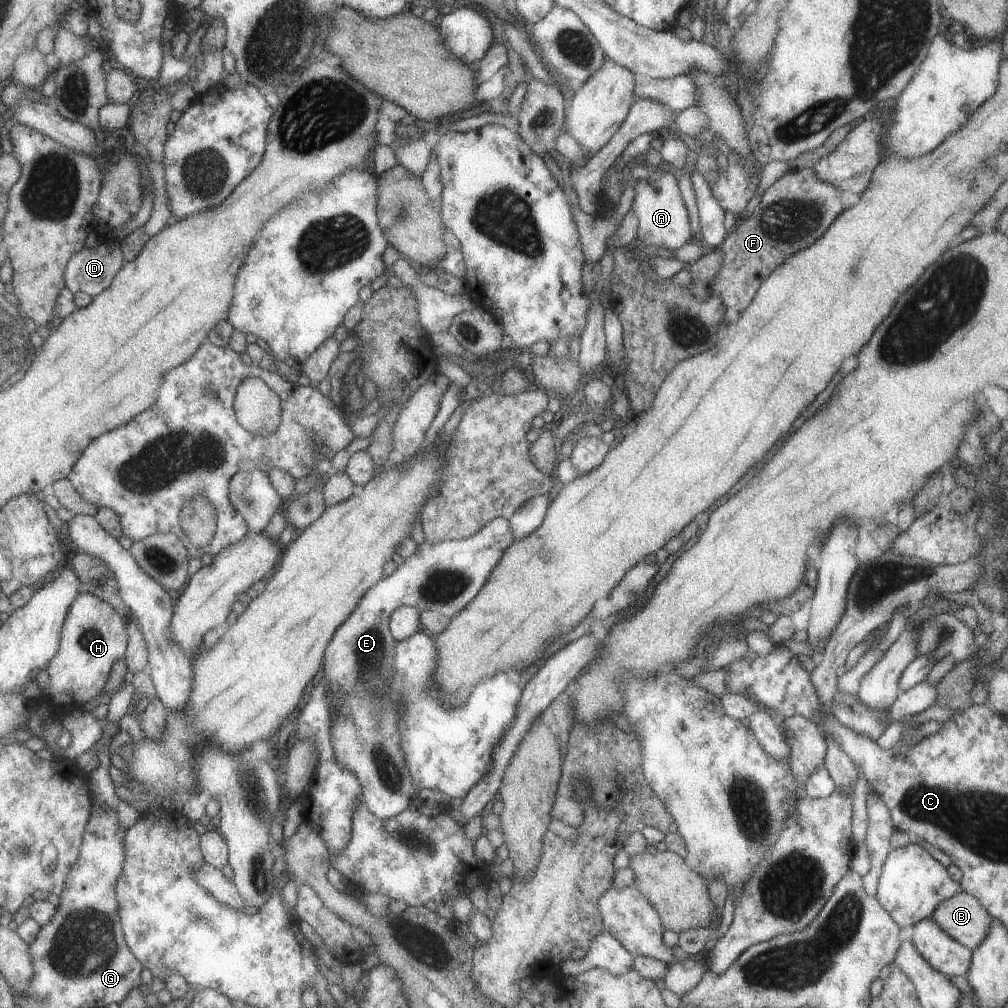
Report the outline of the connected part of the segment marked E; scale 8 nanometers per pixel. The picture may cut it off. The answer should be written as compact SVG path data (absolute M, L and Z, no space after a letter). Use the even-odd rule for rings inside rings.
M497 518L481 532L467 539L431 543L427 540L419 545L419 550L393 572L379 581L365 594L357 609L334 633L324 658L324 674L330 683L330 700L334 701L335 723L332 728L334 754L338 762L353 771L362 784L362 796L370 809L382 819L388 819L402 813L415 800L418 788L408 767L406 752L403 750L400 722L397 722L397 710L391 702L390 683L396 670L396 646L398 640L393 636L390 620L392 614L403 605L424 609L433 609L450 619L457 617L471 605L490 581L491 574L502 562L503 554L515 543L515 534L511 530L509 519Z

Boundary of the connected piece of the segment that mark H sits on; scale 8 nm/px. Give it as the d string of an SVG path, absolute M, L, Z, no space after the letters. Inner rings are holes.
M87 590L79 593L77 600L73 602L70 608L69 616L63 627L61 648L47 670L45 670L52 678L49 690L51 696L48 701L55 702L59 709L67 706L67 708L75 710L82 708L85 704L89 704L106 688L115 663L127 658L129 644L130 634L127 631L126 618L119 614L119 611L110 602L91 594Z

